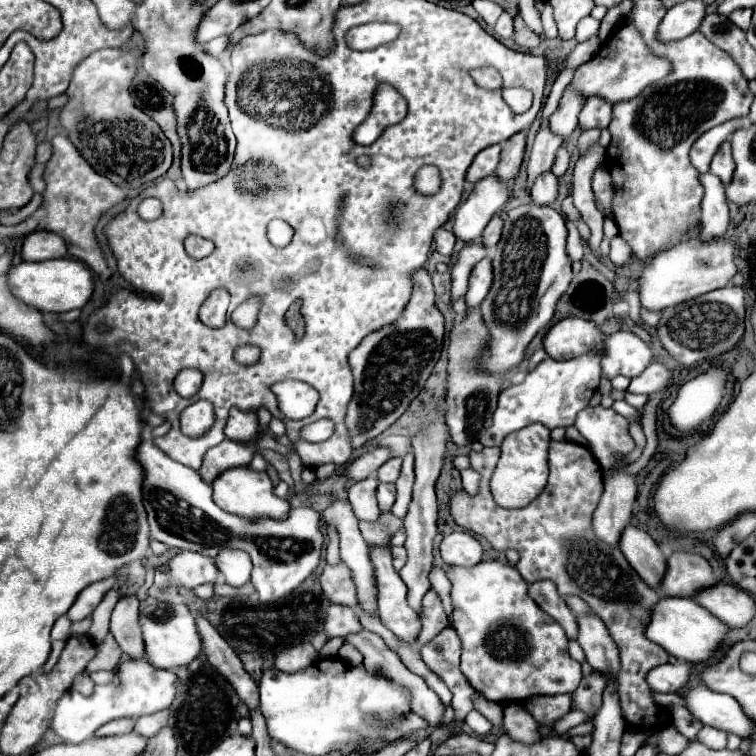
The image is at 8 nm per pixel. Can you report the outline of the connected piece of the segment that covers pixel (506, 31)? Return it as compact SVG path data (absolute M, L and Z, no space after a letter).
M504 13L504 15L500 15L500 19L498 19L498 23L496 23L494 29L498 33L498 39L508 39L514 33L514 21L510 19L508 13Z

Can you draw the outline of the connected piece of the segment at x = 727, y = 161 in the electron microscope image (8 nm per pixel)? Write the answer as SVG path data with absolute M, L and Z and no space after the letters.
M724 141L722 147L716 151L712 163L710 163L710 173L714 173L716 177L722 179L722 183L730 183L732 173L734 173L734 161L732 161L732 153L730 153L730 143Z

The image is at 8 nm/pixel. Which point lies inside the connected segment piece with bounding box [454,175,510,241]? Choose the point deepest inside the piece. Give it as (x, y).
(489, 195)

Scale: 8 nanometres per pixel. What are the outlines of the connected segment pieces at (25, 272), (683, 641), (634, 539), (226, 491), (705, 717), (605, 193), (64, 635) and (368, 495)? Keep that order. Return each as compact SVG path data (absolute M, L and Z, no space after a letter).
M68 257L40 261L40 263L22 261L20 265L12 265L6 273L6 283L16 299L22 299L26 305L46 313L64 313L64 311L80 309L90 299L94 289L90 269L82 261L68 259Z
M662 597L650 623L646 625L646 639L658 643L668 655L684 661L708 661L718 645L724 641L728 627L712 617L704 607L700 607L692 597Z
M630 525L622 531L618 547L634 571L638 571L638 575L656 589L666 571L666 557L658 549L656 541L646 531Z
M248 467L228 469L212 483L212 487L216 505L234 515L242 515L246 519L286 519L290 513L290 503L274 495L274 485L266 473L258 473Z
M704 685L690 687L684 693L686 709L704 725L734 731L740 737L752 735L752 721L742 713L734 697L724 693L714 693Z
M596 169L594 177L592 177L592 191L594 197L600 201L602 209L604 209L604 217L614 219L614 211L610 211L612 207L612 197L614 197L614 185L610 179L610 173L606 169Z
M62 615L62 617L54 623L54 627L52 627L52 639L54 639L54 641L56 641L56 639L66 641L66 639L68 639L68 629L70 629L70 619L68 619L66 615Z
M370 475L368 479L364 481L358 481L354 483L350 489L348 489L348 499L350 499L350 505L352 505L352 511L358 519L364 519L364 521L378 521L382 511L378 509L378 503L376 503L376 490L379 482L374 483L374 477Z

